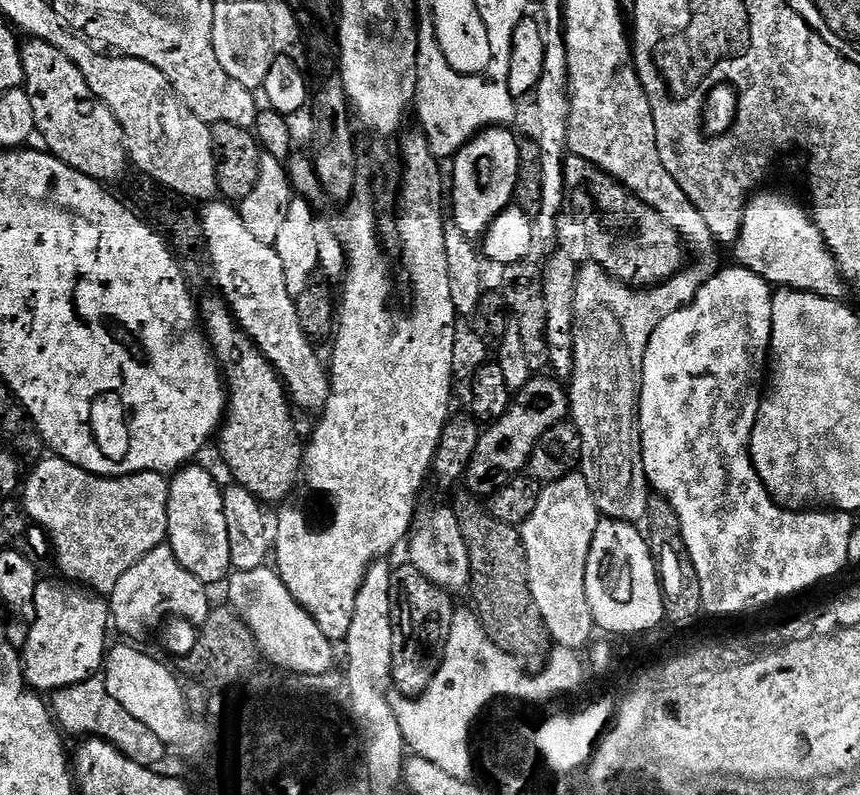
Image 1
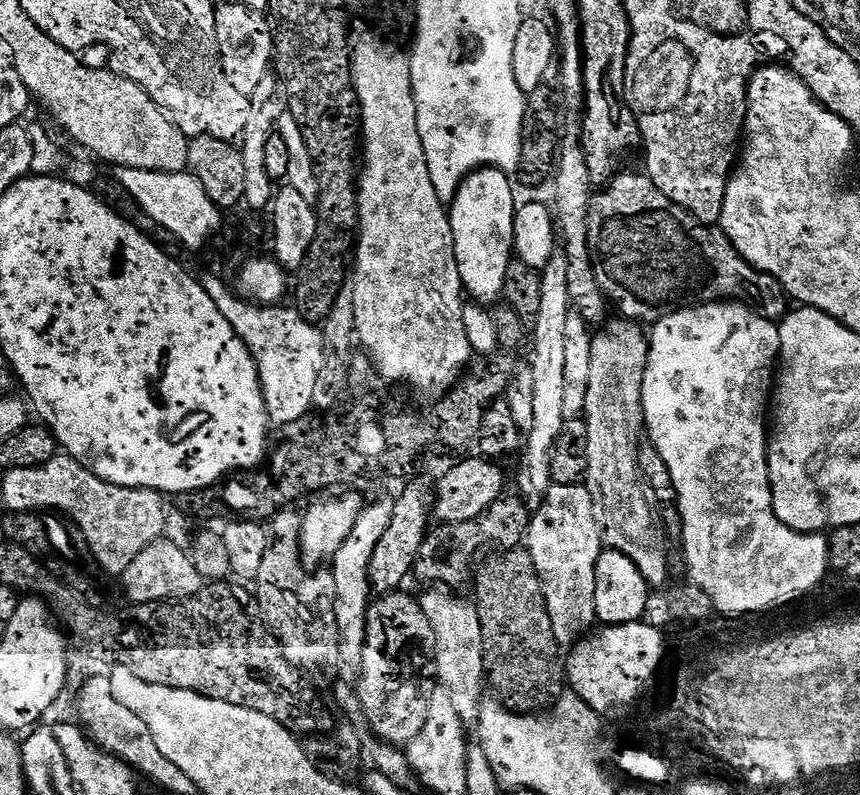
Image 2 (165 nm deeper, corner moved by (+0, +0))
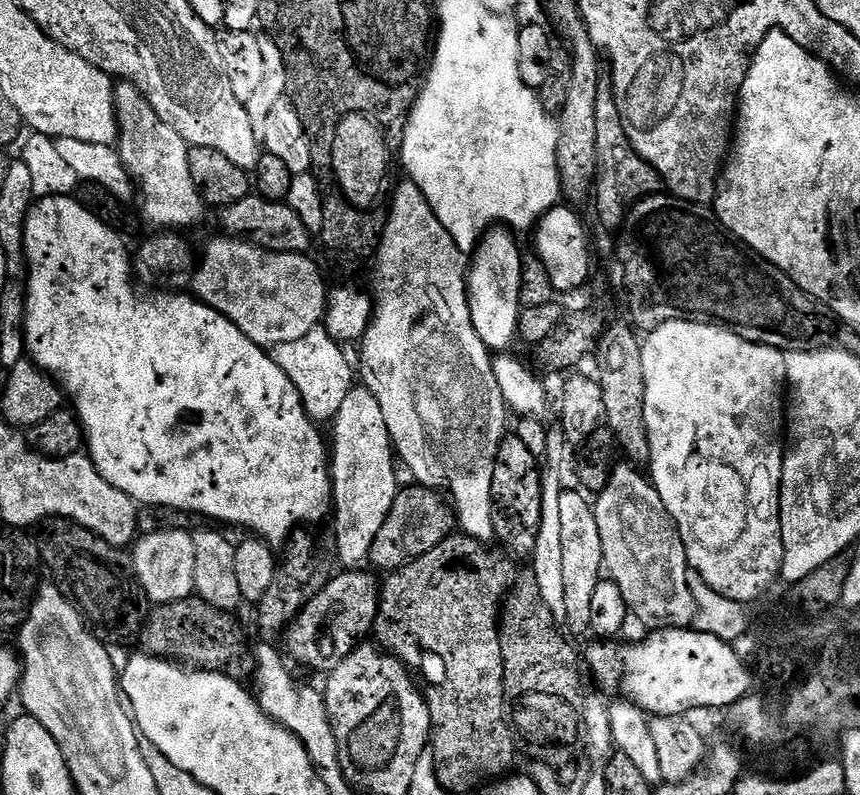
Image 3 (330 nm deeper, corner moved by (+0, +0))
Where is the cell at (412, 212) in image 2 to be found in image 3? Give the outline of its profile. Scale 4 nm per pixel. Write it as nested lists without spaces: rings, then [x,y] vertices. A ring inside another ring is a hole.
[[[407,178],[396,188],[392,196],[392,205],[386,211],[384,233],[380,239],[380,249],[376,251],[374,265],[376,264],[376,281],[372,288],[374,293],[374,307],[372,310],[371,324],[363,336],[360,349],[360,364],[358,360],[358,376],[362,379],[363,387],[366,387],[378,398],[378,406],[382,406],[382,418],[386,418],[388,433],[392,435],[392,446],[399,463],[404,464],[412,471],[412,476],[417,485],[425,488],[433,488],[435,492],[443,494],[454,505],[454,515],[459,531],[466,536],[472,536],[475,540],[492,542],[496,540],[496,531],[492,521],[492,483],[494,482],[494,462],[498,458],[498,448],[502,446],[504,437],[509,435],[508,418],[509,407],[505,404],[502,390],[499,389],[498,381],[494,376],[492,365],[493,353],[484,345],[482,338],[478,338],[478,330],[474,330],[474,322],[468,305],[468,274],[470,271],[469,257],[450,238],[450,230],[438,222],[438,214],[430,210],[430,202],[426,202],[426,194],[418,190],[414,181]]]

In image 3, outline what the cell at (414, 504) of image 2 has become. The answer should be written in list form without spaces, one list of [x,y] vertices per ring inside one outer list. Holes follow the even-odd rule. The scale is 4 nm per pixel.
[[[356,568],[333,575],[321,591],[307,599],[284,634],[294,661],[321,674],[330,673],[371,635],[380,609],[382,586],[375,573],[360,571],[364,570]]]

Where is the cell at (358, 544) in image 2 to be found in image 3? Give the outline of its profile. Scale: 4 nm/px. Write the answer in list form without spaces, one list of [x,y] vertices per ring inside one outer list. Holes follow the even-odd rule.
[[[354,386],[348,391],[342,406],[338,406],[338,414],[335,420],[331,421],[330,428],[336,556],[345,564],[345,569],[352,570],[368,560],[374,538],[378,538],[378,530],[382,530],[382,522],[386,522],[390,506],[394,506],[398,491],[398,464],[394,459],[392,435],[388,433],[386,418],[382,418],[382,406],[378,406],[378,398],[374,398],[368,388]]]

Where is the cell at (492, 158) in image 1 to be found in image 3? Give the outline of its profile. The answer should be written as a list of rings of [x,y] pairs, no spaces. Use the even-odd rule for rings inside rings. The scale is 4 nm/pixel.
[[[493,226],[484,233],[470,260],[468,274],[468,305],[478,330],[478,338],[493,353],[507,353],[520,332],[520,314],[522,305],[522,262],[525,253],[520,252],[520,244],[513,233],[504,226]]]

